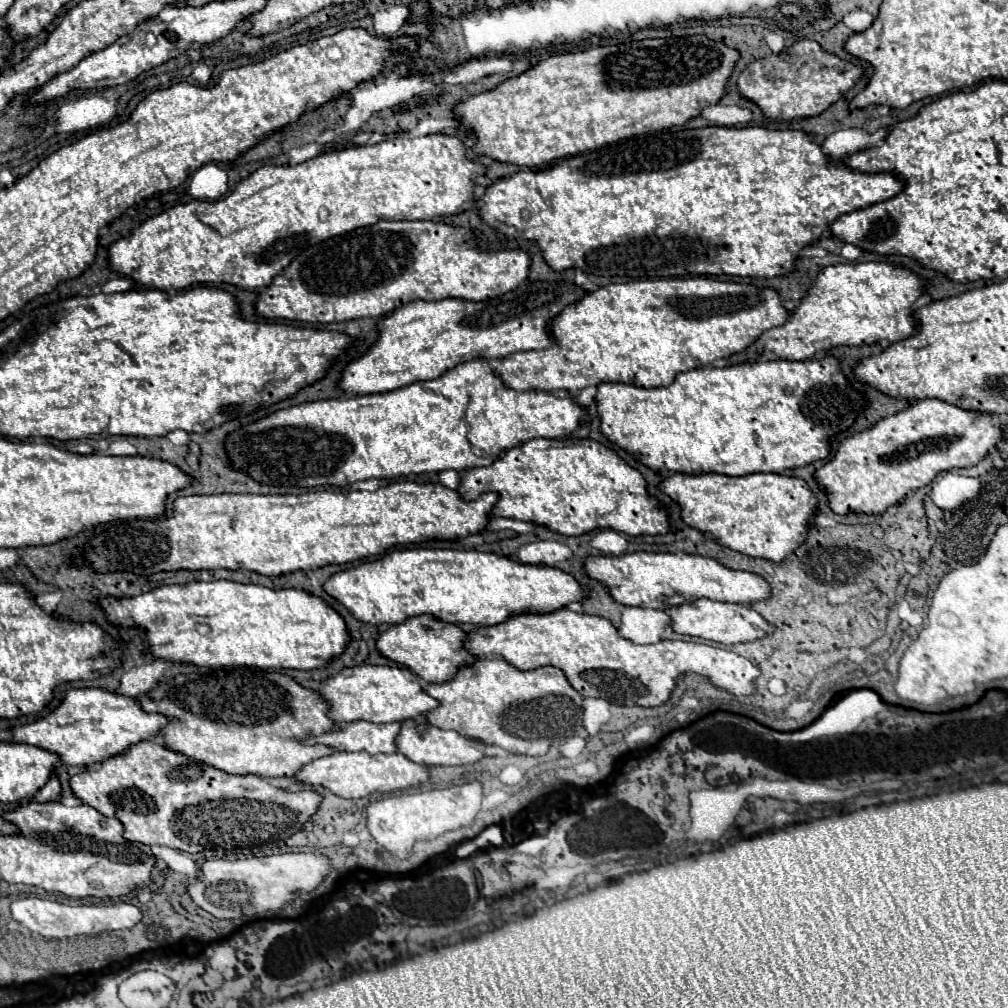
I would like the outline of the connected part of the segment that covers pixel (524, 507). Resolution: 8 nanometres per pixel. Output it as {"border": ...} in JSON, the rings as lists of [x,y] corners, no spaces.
{"border":[[[534,438],[508,450],[506,460],[500,458],[486,468],[480,468],[480,466],[470,468],[460,476],[458,494],[462,500],[476,500],[476,496],[484,492],[496,492],[500,496],[496,506],[492,508],[492,516],[534,522],[564,536],[580,536],[580,534],[586,534],[592,530],[604,530],[604,528],[612,528],[628,536],[668,532],[666,510],[660,508],[658,500],[646,494],[646,482],[642,474],[630,468],[624,460],[620,460],[614,450],[594,440],[558,442],[558,440]]]}

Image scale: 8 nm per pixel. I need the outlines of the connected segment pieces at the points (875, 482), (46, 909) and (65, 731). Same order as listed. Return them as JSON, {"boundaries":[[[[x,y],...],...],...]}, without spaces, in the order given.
{"boundaries":[[[[926,398],[912,402],[906,410],[882,418],[872,428],[862,430],[854,436],[844,438],[832,460],[828,460],[822,468],[814,472],[814,478],[822,486],[828,496],[828,506],[834,514],[882,514],[888,506],[894,506],[902,500],[910,490],[930,484],[940,472],[970,468],[978,464],[1002,438],[1002,428],[992,426],[990,414],[976,414],[970,410],[960,410],[948,402]]],[[[20,898],[10,904],[10,914],[16,922],[24,924],[28,930],[44,936],[44,938],[74,938],[82,934],[100,934],[100,932],[110,932],[110,930],[124,930],[132,928],[134,924],[140,922],[142,912],[138,906],[132,906],[128,902],[116,902],[110,906],[66,906],[42,898]]],[[[76,688],[64,694],[64,700],[48,716],[38,718],[30,724],[10,728],[12,742],[38,746],[60,756],[60,762],[70,766],[98,764],[110,756],[124,752],[128,746],[148,740],[158,734],[168,718],[162,714],[148,714],[140,710],[138,702],[128,696],[112,694],[100,688]]]]}

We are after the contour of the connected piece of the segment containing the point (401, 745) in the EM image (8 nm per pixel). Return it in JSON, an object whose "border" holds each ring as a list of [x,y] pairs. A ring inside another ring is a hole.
{"border":[[[412,718],[400,722],[400,732],[396,736],[396,748],[408,760],[412,760],[416,764],[424,764],[424,766],[472,764],[472,762],[476,762],[484,756],[484,744],[482,742],[464,738],[454,730],[440,730],[440,728],[434,728],[434,726],[426,726],[424,730],[420,730],[418,722],[412,720]]]}

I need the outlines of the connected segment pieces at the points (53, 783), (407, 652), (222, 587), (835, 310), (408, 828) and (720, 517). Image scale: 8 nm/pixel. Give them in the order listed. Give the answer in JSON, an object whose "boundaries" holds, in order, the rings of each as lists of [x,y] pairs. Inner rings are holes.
{"boundaries":[[[[52,774],[52,778],[46,782],[46,786],[36,794],[34,800],[38,802],[48,802],[48,800],[56,800],[60,794],[60,782],[58,782],[58,776]]],[[[416,616],[384,630],[376,640],[376,650],[384,658],[410,668],[426,682],[446,682],[456,674],[458,666],[472,662],[472,656],[462,646],[464,638],[464,630],[460,630],[456,624],[446,624],[428,616]]],[[[230,580],[190,582],[184,586],[160,586],[134,598],[104,596],[98,608],[110,622],[124,628],[140,628],[146,638],[144,654],[194,666],[250,666],[262,670],[314,670],[342,654],[348,630],[338,612],[324,600],[302,590],[270,590]],[[196,624],[208,624],[208,634],[198,634]]],[[[848,262],[848,264],[826,266],[820,270],[812,286],[806,290],[800,304],[794,310],[790,310],[786,324],[762,332],[756,342],[764,346],[764,352],[766,350],[774,352],[780,360],[810,360],[818,352],[836,346],[862,346],[862,344],[874,344],[878,340],[898,342],[914,332],[912,304],[920,294],[922,294],[922,280],[906,268],[882,262]]],[[[472,780],[472,782],[448,786],[448,788],[390,796],[390,798],[368,804],[366,826],[378,844],[382,844],[388,852],[396,854],[398,858],[406,858],[414,842],[436,838],[448,830],[468,826],[478,814],[482,798],[484,798],[484,792],[482,792],[480,780]]],[[[670,474],[662,478],[658,488],[664,494],[668,494],[674,502],[678,502],[686,526],[710,534],[722,546],[734,552],[752,558],[764,558],[770,562],[782,562],[796,546],[804,542],[806,530],[810,526],[810,518],[816,514],[816,496],[808,490],[806,482],[782,474],[748,474],[736,478],[722,476],[722,474],[700,474],[700,476]]]]}

